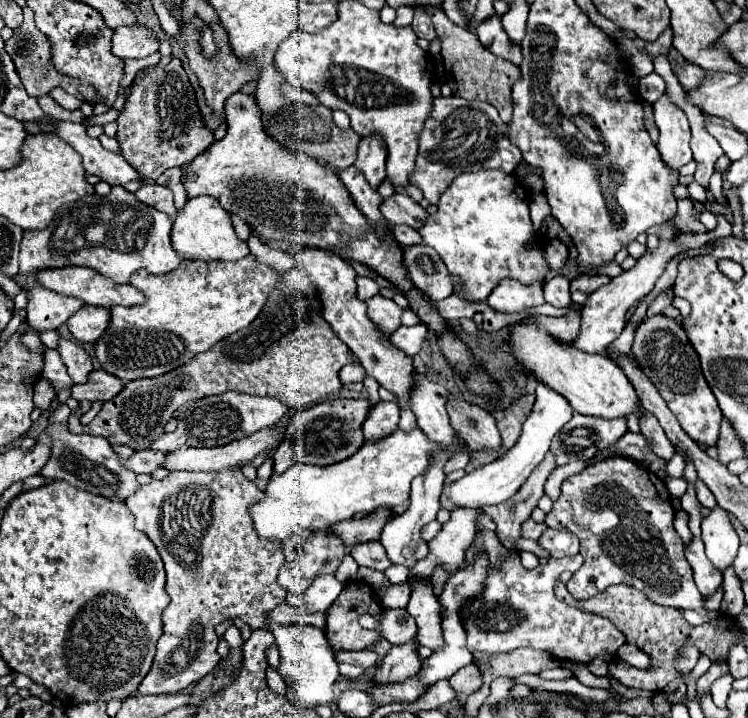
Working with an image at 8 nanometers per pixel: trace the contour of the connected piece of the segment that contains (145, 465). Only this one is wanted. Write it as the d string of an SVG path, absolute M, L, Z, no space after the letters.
M136 451L132 457L122 459L122 465L128 471L134 471L138 475L142 473L152 473L160 467L160 457L164 457L164 453L156 453L156 451Z

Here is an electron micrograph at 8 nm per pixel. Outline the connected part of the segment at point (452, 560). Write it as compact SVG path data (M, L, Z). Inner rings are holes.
M454 509L448 523L442 525L442 531L428 541L428 555L410 567L408 579L432 581L434 567L442 567L444 571L458 569L476 535L478 515L480 513L472 513L472 509Z

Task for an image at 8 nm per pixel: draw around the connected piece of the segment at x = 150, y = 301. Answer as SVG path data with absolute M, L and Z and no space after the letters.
M248 255L238 261L182 261L178 269L164 275L138 269L130 285L140 289L146 301L132 307L114 305L110 325L94 345L102 369L122 381L168 373L222 337L248 327L268 293L280 285L280 275Z

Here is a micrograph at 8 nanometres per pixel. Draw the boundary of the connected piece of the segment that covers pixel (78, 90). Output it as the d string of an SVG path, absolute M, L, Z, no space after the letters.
M22 7L22 15L24 15L24 21L18 29L14 29L14 35L6 41L6 53L12 57L14 65L16 65L16 71L24 83L24 89L30 97L42 97L42 95L48 95L52 89L56 87L62 87L66 93L78 97L80 101L84 99L84 103L90 103L90 105L96 105L96 103L104 103L104 99L96 93L96 89L80 79L74 79L74 77L68 77L68 75L62 75L62 73L56 73L56 67L54 67L54 61L52 61L52 43L48 41L48 37L38 31L36 23L34 23L34 13L28 9L28 7Z

